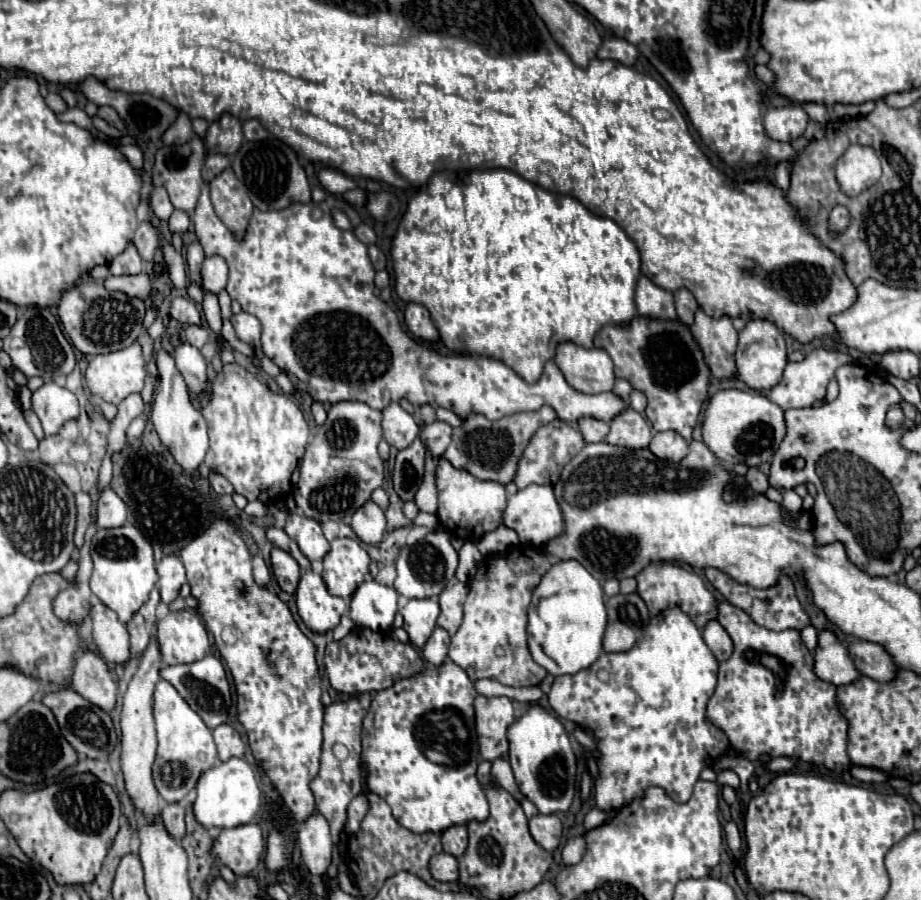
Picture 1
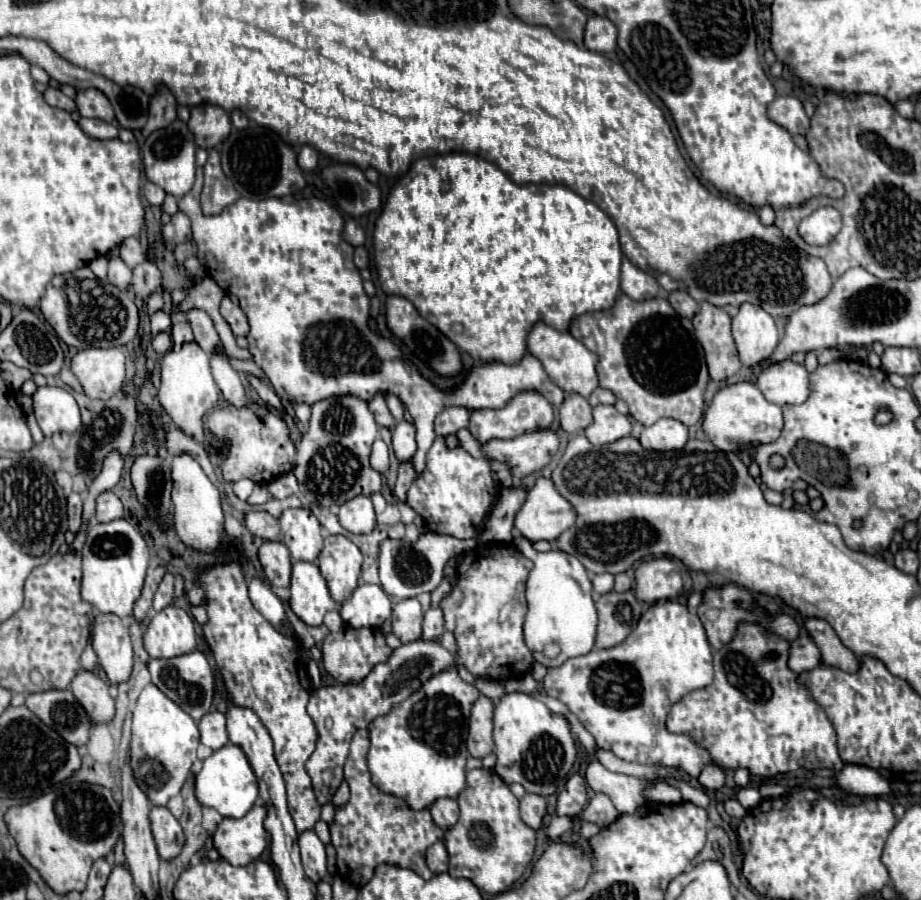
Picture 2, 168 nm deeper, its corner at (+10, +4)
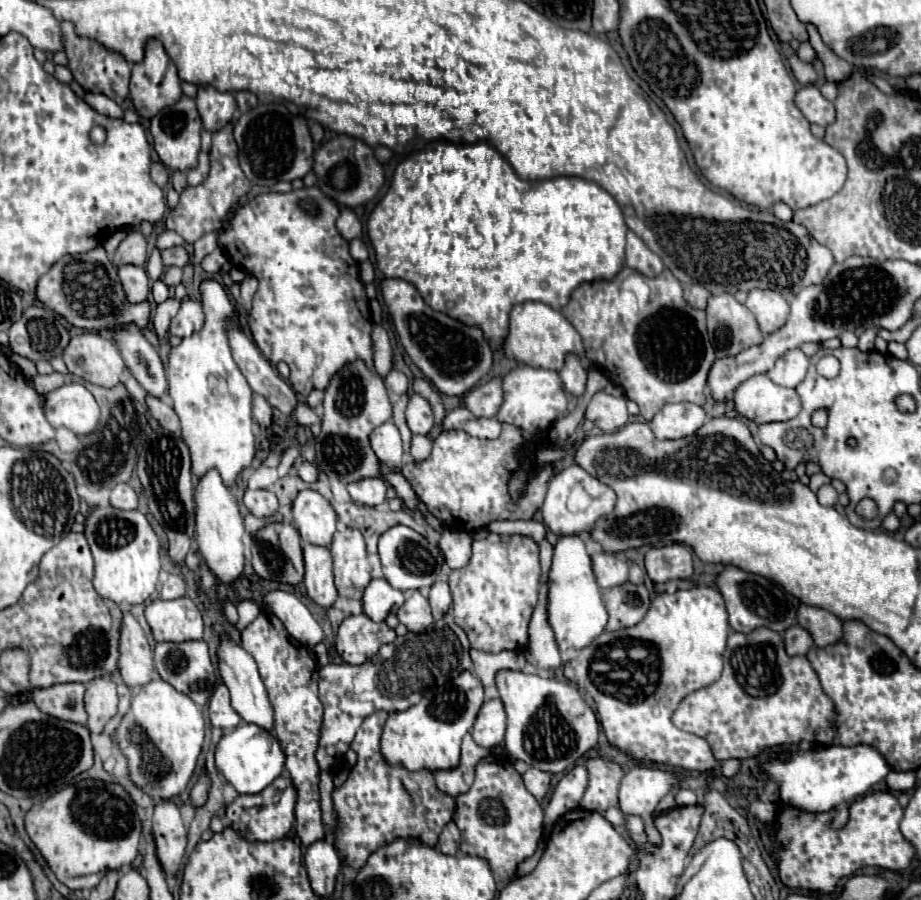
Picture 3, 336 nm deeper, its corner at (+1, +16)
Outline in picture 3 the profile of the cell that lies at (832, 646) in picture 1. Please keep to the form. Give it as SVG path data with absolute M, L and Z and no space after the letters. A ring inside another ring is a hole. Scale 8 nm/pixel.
M800 624L788 628L784 632L784 640L786 640L788 656L804 656L814 646L814 640L812 640L810 632L806 628L802 628Z

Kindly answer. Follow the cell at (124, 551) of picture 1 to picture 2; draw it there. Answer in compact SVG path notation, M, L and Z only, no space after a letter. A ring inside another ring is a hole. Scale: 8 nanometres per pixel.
M123 518L107 524L91 524L81 554L83 554L83 584L81 584L83 600L103 614L131 618L133 604L141 596L149 564L149 548L143 536Z

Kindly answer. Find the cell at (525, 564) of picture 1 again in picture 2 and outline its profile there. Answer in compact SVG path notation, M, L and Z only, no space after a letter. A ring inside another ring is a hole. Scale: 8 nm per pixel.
M519 550L501 552L501 554L477 554L469 552L457 562L457 582L453 590L441 600L441 610L445 614L445 628L457 638L457 656L455 662L463 664L473 676L493 678L493 680L511 680L527 674L533 664L533 654L523 640L523 620L527 614L525 600L525 582L533 564Z

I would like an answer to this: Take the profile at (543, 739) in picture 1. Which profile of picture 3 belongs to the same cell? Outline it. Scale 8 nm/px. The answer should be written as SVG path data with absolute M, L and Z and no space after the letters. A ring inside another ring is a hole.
M500 670L496 674L496 686L500 690L504 710L508 716L508 728L504 748L512 762L522 760L532 768L548 774L568 772L576 766L576 760L586 754L598 742L598 720L594 710L582 700L574 684L554 678L542 678L526 672Z

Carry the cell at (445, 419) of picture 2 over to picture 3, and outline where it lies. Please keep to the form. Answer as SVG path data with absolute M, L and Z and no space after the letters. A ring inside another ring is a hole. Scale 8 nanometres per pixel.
M494 378L486 384L474 386L464 394L464 408L468 408L478 418L492 418L502 404L502 386L500 378Z

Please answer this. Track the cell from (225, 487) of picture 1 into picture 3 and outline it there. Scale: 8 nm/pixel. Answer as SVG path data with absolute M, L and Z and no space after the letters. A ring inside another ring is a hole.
M146 396L146 404L150 408L150 414L160 422L160 426L164 430L180 434L180 420L178 420L178 416L176 416L176 412L174 412L170 402L154 398L154 396Z

